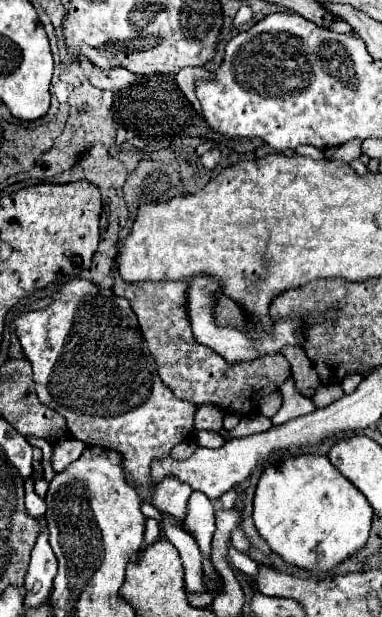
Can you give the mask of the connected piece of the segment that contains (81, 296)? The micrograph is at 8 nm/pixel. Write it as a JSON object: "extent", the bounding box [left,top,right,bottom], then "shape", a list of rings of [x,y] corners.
{"extent":[16,278,196,504],"shape":[[[74,278],[62,286],[62,298],[56,298],[54,306],[22,314],[16,320],[16,334],[32,364],[40,402],[66,418],[76,440],[82,440],[88,446],[104,446],[120,452],[124,456],[124,470],[132,476],[142,502],[150,504],[156,486],[150,476],[152,462],[156,458],[166,458],[176,444],[194,440],[196,406],[178,400],[172,390],[162,384],[130,304],[124,298],[114,296],[112,290],[102,290],[88,280]]]}

